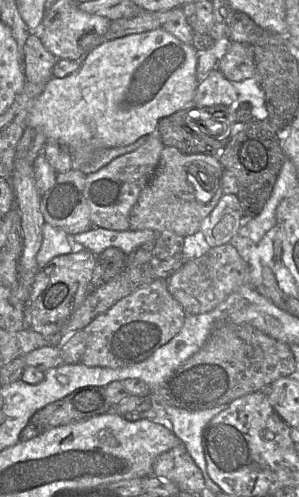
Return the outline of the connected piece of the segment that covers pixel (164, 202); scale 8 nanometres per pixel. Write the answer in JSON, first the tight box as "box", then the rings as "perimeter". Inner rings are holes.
{"box":[129,146,225,238],"perimeter":[[[165,146],[161,152],[153,178],[141,191],[136,204],[131,210],[129,217],[130,230],[150,229],[158,234],[164,231],[172,231],[184,238],[200,231],[204,219],[224,195],[221,187],[221,178],[224,172],[225,169],[217,155],[185,154],[175,147]],[[190,166],[203,167],[214,176],[215,189],[212,191],[213,196],[208,202],[200,203],[197,201],[196,189],[187,183],[187,171]]]}

